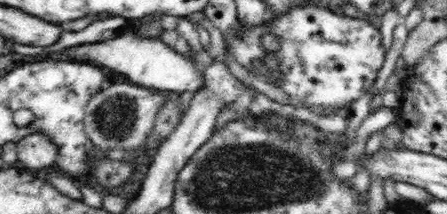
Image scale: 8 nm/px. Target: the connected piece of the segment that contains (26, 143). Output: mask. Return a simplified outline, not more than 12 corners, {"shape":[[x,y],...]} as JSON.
{"shape":[[45,133],[17,142],[20,167],[42,175],[58,150]]}

